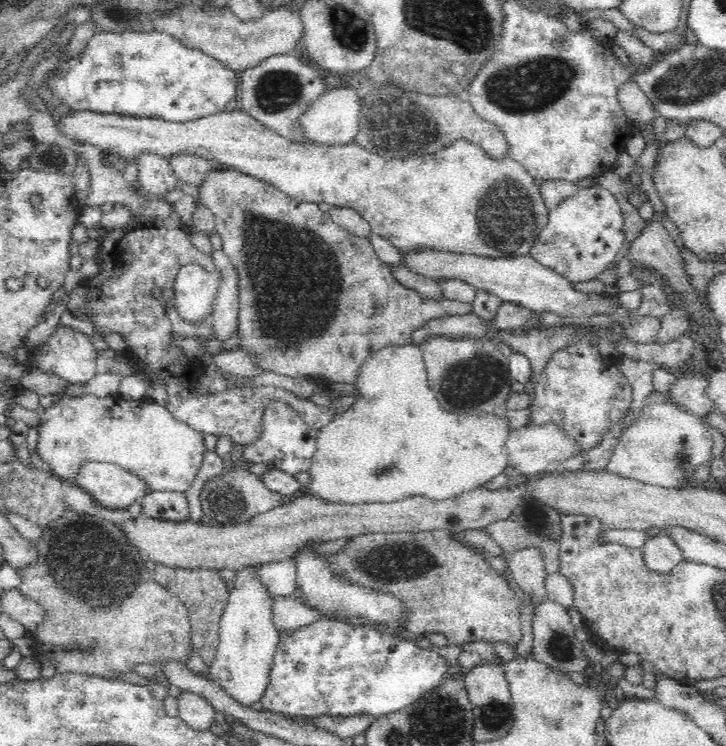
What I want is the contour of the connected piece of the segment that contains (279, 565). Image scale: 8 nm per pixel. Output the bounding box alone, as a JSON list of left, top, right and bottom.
[255,558,297,596]

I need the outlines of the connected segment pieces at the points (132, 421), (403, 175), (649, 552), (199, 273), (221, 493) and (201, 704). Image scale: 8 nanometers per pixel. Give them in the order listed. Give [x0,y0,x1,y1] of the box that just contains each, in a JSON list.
[[37,391,207,493],[55,108,549,258],[642,532,685,573],[173,264,222,325],[200,464,282,526],[178,692,215,730]]

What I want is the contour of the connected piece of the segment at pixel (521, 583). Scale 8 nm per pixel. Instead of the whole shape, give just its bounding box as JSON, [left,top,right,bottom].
[501,546,547,608]

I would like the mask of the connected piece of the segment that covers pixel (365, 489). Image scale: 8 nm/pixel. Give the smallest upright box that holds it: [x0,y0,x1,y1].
[300,344,512,504]

